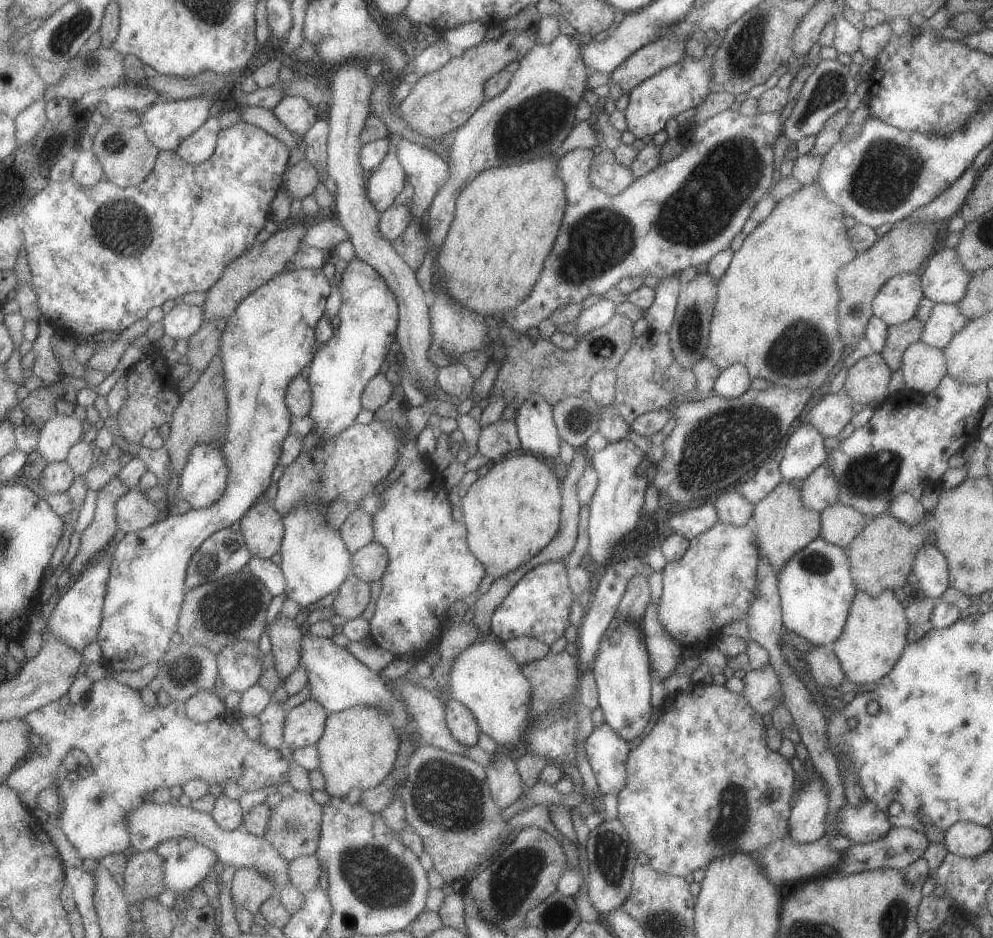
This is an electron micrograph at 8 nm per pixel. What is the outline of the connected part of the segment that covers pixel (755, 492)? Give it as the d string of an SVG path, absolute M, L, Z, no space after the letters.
M770 459L759 467L752 478L737 484L736 489L754 505L768 496L783 480L779 463Z

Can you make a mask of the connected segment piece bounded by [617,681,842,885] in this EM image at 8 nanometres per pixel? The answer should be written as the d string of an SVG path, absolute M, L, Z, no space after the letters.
M711 681L692 686L689 690L680 691L672 700L667 700L662 706L662 715L658 718L656 724L649 734L642 738L638 747L632 747L626 759L626 772L628 773L626 786L617 794L617 818L626 829L628 838L636 846L636 850L644 852L649 858L652 868L660 874L666 874L676 877L685 877L688 874L696 872L699 868L705 869L710 862L716 858L724 858L726 852L736 854L750 854L760 868L766 872L766 876L776 885L792 884L792 882L803 883L807 880L824 877L828 872L838 870L838 864L842 862L840 851L832 850L829 844L829 838L824 836L811 843L796 842L790 836L788 830L788 819L790 818L792 793L794 790L795 774L790 761L781 756L780 753L772 751L766 742L766 726L762 720L762 715L758 714L747 701L745 695L730 691L725 684L716 685Z

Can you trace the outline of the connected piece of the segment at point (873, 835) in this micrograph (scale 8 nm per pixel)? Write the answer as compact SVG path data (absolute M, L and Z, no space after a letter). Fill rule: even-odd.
M864 800L858 808L846 806L838 810L838 835L855 843L868 843L884 838L893 827L888 816L874 802Z

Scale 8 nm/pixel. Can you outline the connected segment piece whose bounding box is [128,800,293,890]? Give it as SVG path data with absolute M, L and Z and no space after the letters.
M155 800L145 802L128 816L128 826L132 832L134 851L146 852L158 848L162 842L170 838L185 836L197 840L200 844L209 846L218 853L225 866L239 868L256 868L262 874L270 876L280 890L292 884L290 876L290 861L286 860L280 850L268 838L254 834L244 827L235 831L228 831L218 824L213 813L198 812L196 808L174 804L158 804Z

